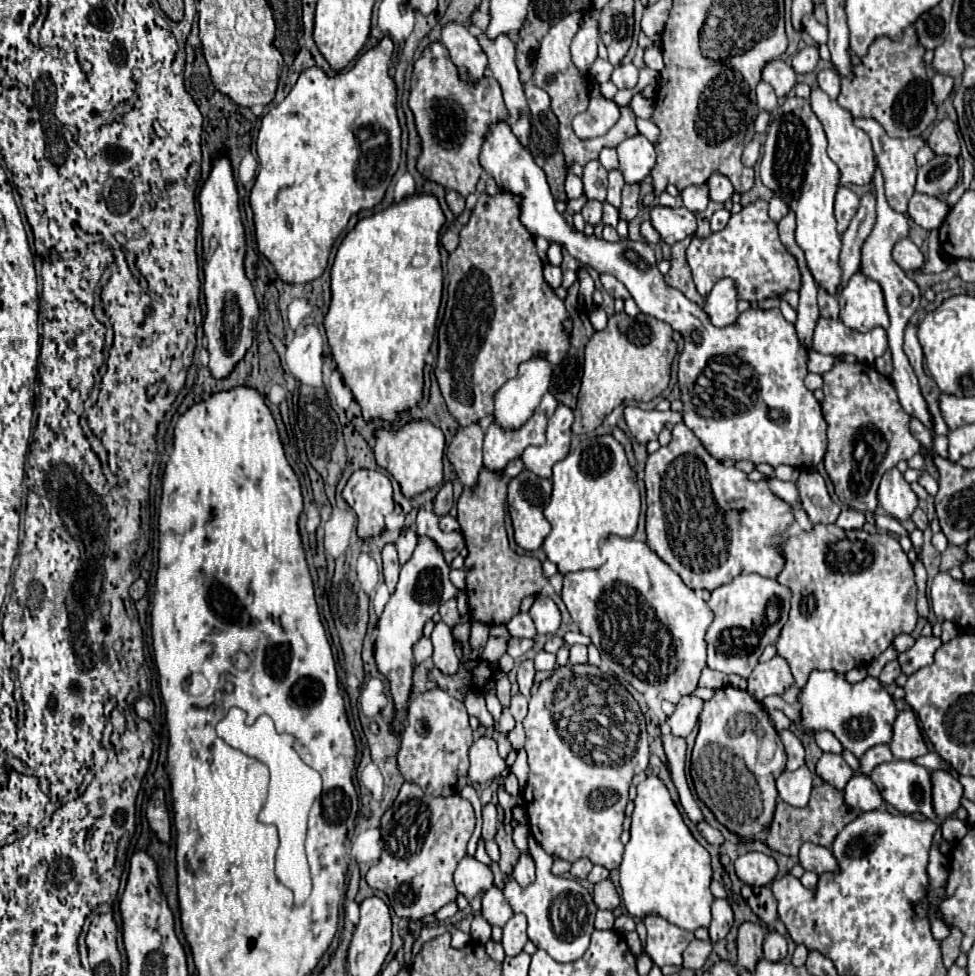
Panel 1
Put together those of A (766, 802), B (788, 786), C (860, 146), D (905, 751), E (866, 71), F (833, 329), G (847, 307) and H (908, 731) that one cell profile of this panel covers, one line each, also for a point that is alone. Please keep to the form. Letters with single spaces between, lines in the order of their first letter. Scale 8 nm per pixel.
A
B
C
D H
E
F
G

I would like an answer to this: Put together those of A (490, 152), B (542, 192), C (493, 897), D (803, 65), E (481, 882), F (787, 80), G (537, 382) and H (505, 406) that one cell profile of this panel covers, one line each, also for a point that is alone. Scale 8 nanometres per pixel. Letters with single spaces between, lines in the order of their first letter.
A B
C
D
E
F
G H

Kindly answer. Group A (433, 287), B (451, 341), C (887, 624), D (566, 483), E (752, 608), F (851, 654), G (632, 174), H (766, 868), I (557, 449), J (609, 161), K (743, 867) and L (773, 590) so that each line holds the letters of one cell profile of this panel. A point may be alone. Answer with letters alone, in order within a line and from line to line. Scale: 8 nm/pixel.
A
B
C F
D
E L
G
H K
I
J

